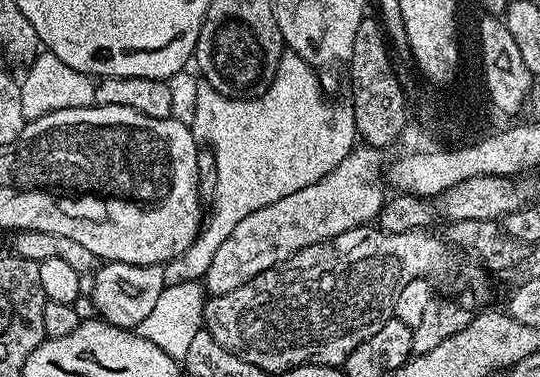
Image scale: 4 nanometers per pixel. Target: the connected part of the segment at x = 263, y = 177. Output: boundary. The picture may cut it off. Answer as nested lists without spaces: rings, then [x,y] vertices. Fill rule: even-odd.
[[[289,51],[284,54],[275,71],[272,81],[269,82],[260,97],[242,99],[228,97],[215,87],[211,87],[204,79],[198,80],[194,117],[191,122],[193,137],[198,143],[205,141],[213,155],[215,171],[217,172],[217,189],[213,192],[211,204],[213,214],[208,214],[203,228],[193,240],[193,245],[178,257],[165,262],[165,284],[181,284],[188,281],[200,282],[204,278],[207,267],[211,267],[211,259],[215,259],[215,251],[219,251],[227,240],[227,235],[235,231],[239,219],[247,219],[251,211],[259,211],[259,207],[267,207],[271,203],[279,203],[287,195],[295,195],[295,191],[303,191],[303,187],[311,187],[323,175],[327,175],[347,154],[353,152],[358,144],[359,136],[353,118],[353,110],[341,105],[328,105],[325,102],[325,93],[321,90],[321,81],[318,70],[308,65],[298,53]]]

